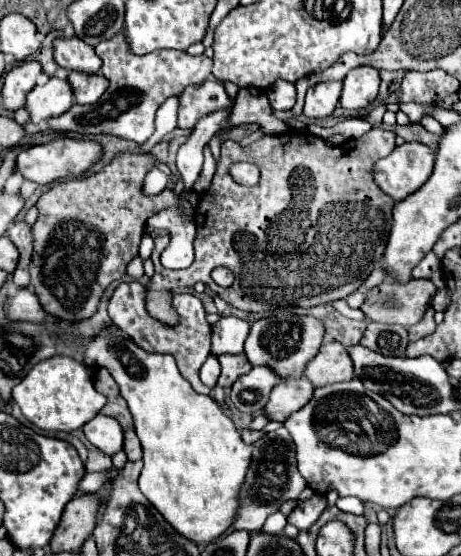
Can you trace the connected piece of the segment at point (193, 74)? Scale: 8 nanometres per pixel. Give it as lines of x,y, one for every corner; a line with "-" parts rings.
123,32
111,40
99,42
95,46
95,52
103,62
101,74
111,82
107,92
101,96
99,102
91,106
73,104
65,114
51,118
47,126
53,132
61,132
61,134
75,132
81,136
113,134
113,136
143,144
155,132
153,118
155,118
157,108
169,96
181,94
185,86
205,82
211,76
211,66
213,66
213,60
207,58
205,54
189,56
179,50
155,50
145,56
133,56
125,48

